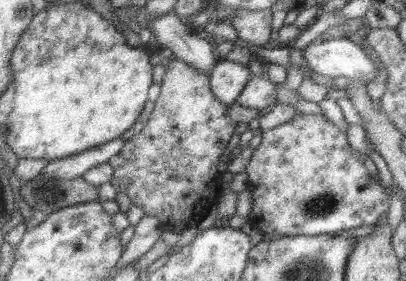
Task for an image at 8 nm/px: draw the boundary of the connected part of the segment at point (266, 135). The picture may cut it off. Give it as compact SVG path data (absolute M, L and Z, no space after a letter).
M297 113L291 120L285 121L284 124L270 130L261 131L261 135L262 141L253 150L253 156L251 156L251 160L245 170L248 174L247 190L250 191L253 198L252 213L249 220L253 228L267 234L277 232L277 234L283 234L283 237L297 235L315 236L320 234L334 235L341 232L341 230L359 228L359 226L369 224L375 225L384 213L389 212L390 192L379 184L379 178L369 174L369 168L363 164L361 156L349 145L346 131L341 130L339 126L335 126L328 116Z

